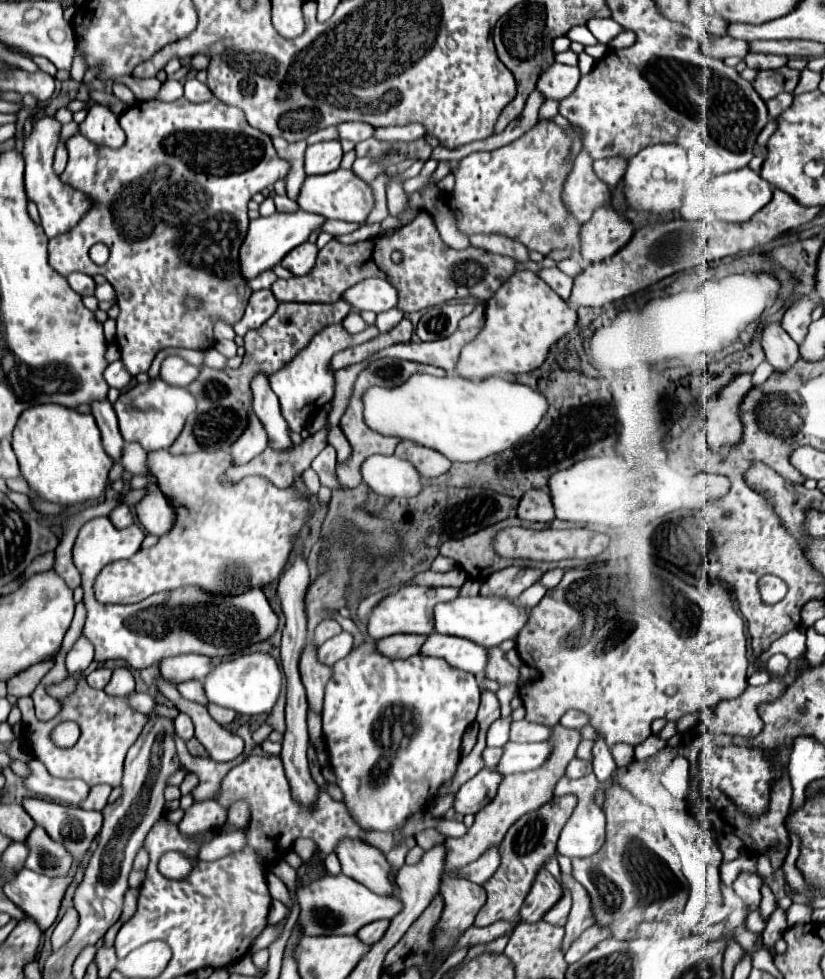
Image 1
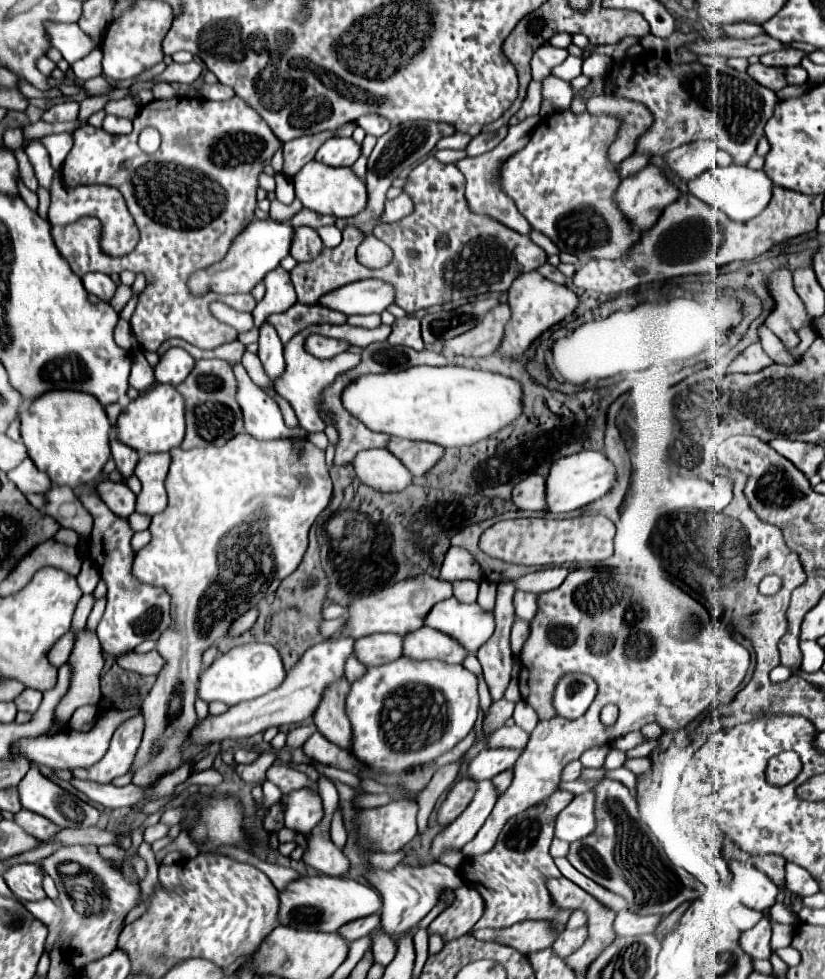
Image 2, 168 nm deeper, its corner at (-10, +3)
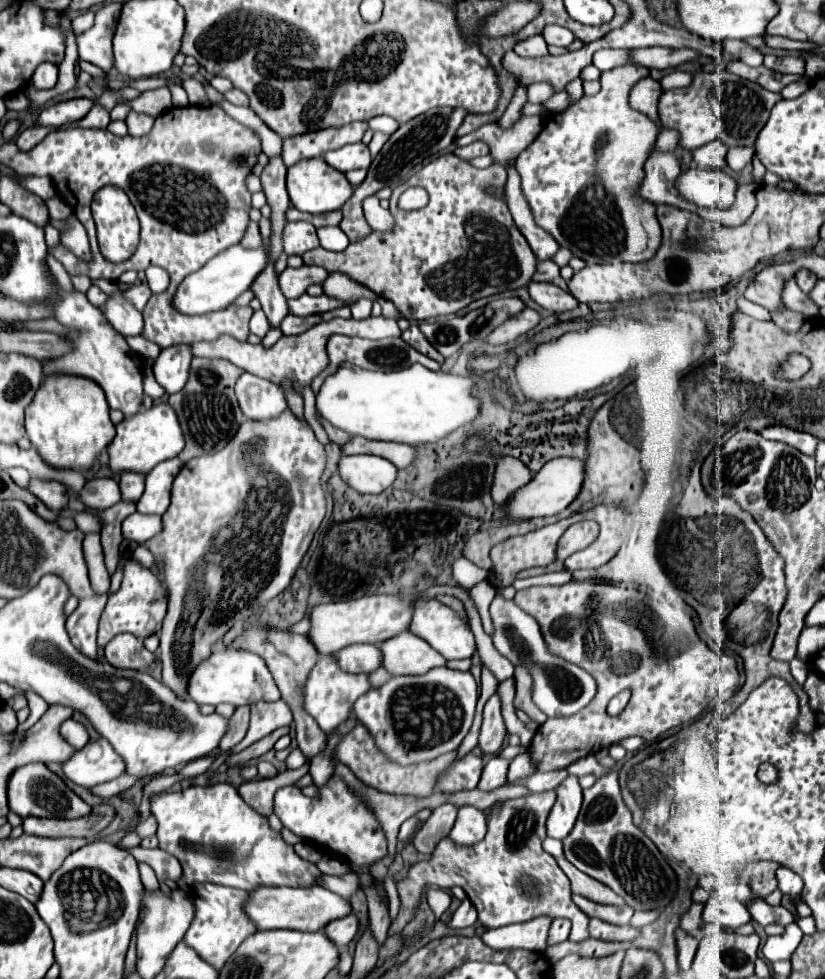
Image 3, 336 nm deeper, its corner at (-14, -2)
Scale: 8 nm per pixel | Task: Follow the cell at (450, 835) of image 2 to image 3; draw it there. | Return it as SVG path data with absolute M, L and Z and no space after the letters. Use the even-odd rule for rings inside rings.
M499 756L489 758L485 768L483 768L483 776L481 776L481 782L477 788L481 792L493 792L495 788L503 786L505 776L507 776L507 766L509 766L509 760L503 760Z

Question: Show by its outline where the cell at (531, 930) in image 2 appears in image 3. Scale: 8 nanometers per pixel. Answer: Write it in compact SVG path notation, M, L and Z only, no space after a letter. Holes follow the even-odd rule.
M565 918L553 920L549 926L549 934L547 934L547 946L553 946L553 944L559 944L561 940L567 940L569 930L571 930L569 920L565 920Z

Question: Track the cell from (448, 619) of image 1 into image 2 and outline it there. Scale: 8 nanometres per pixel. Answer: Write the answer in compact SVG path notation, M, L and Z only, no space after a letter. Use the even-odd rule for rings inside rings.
M455 597L435 603L423 625L443 631L473 653L493 635L495 629L491 613L485 613L477 603L459 603Z

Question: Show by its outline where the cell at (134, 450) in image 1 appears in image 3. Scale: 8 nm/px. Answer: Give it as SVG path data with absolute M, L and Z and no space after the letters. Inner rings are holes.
M171 458L157 464L149 474L145 474L145 492L137 502L137 512L157 516L165 514L165 510L169 508L171 482L175 480L181 466L183 462L179 458Z

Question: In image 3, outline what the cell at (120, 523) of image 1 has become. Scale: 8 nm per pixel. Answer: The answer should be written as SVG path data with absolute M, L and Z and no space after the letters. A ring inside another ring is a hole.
M93 478L81 492L81 502L95 510L107 510L121 502L119 484L113 478Z

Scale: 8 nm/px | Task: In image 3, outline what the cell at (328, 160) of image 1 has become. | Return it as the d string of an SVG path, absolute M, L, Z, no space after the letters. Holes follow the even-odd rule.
M363 142L345 144L339 150L327 152L323 158L325 158L325 162L329 166L333 166L339 172L349 172L349 170L357 170L357 168L369 168L369 164L371 164L369 148Z

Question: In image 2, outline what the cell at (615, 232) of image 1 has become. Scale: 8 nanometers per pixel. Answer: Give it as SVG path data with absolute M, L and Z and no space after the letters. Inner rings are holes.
M647 165L641 171L637 171L631 177L621 181L621 185L615 193L615 199L617 199L617 205L623 211L623 215L633 223L633 227L639 231L647 231L655 225L661 211L667 205L675 203L675 199L679 199L679 195L681 195L681 191L667 179L667 175L657 165Z

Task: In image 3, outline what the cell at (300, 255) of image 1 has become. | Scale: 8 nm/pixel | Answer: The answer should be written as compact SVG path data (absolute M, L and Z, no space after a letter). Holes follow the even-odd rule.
M289 222L283 230L283 252L287 256L303 256L305 252L319 248L315 226L309 222Z

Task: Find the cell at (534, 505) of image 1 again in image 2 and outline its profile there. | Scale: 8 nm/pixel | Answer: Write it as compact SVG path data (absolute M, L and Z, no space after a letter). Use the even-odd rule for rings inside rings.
M529 475L523 483L515 485L515 491L511 491L511 501L517 509L545 511L545 479L541 475Z

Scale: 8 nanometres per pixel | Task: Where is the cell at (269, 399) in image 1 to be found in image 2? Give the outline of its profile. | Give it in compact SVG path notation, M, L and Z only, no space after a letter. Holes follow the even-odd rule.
M263 321L263 327L259 327L261 337L259 337L259 359L267 371L267 375L275 381L283 369L285 369L285 361L283 361L283 343L275 331L275 327L271 327L271 323Z

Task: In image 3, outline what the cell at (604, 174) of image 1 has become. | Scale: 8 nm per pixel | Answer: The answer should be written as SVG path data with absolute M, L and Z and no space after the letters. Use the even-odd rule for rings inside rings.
M651 76L641 78L629 92L629 106L633 110L639 110L641 114L647 114L653 122L659 124L659 112L657 112L657 100L661 96L661 84L653 80Z

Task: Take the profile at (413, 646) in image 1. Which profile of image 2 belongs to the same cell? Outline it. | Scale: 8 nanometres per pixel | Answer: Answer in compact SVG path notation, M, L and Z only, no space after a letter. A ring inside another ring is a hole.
M377 633L369 637L361 637L355 641L353 655L365 665L379 665L379 663L391 663L401 657L401 635L395 633Z

